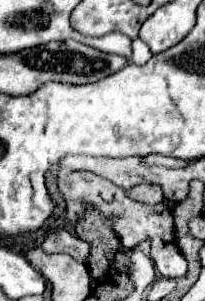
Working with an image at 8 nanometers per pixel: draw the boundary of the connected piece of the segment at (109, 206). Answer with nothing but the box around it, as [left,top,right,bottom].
[59,172,187,278]

